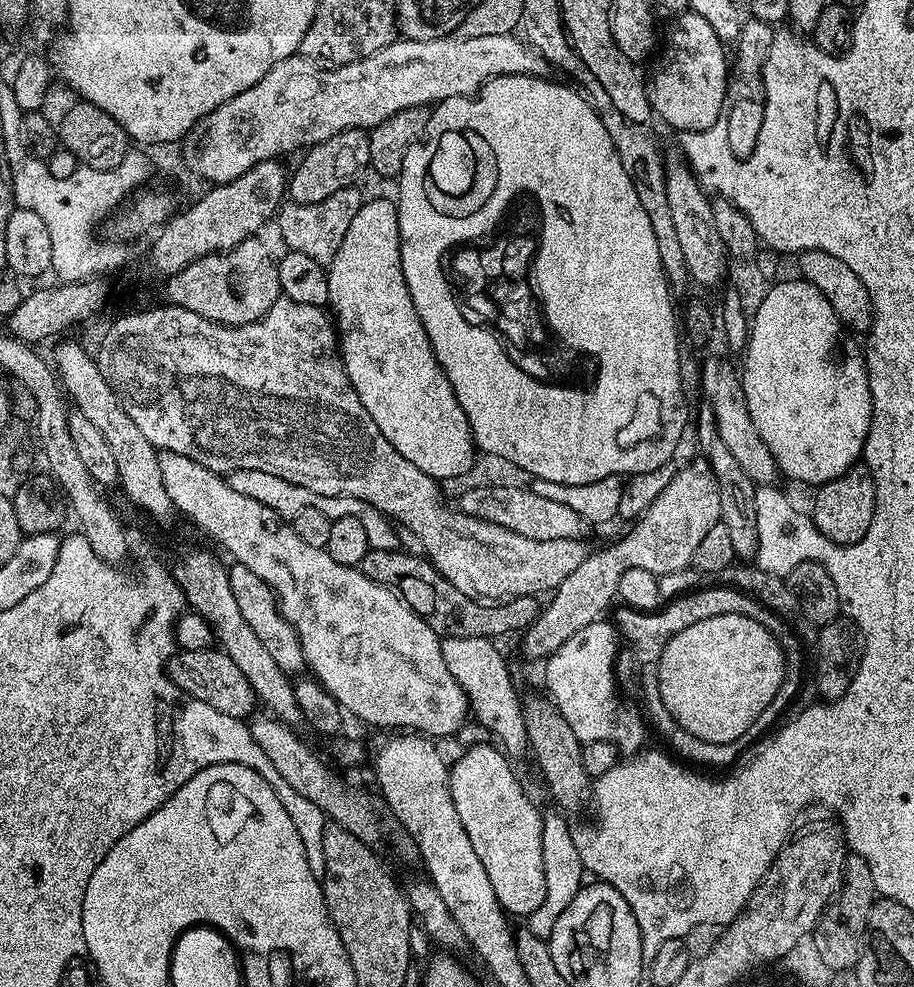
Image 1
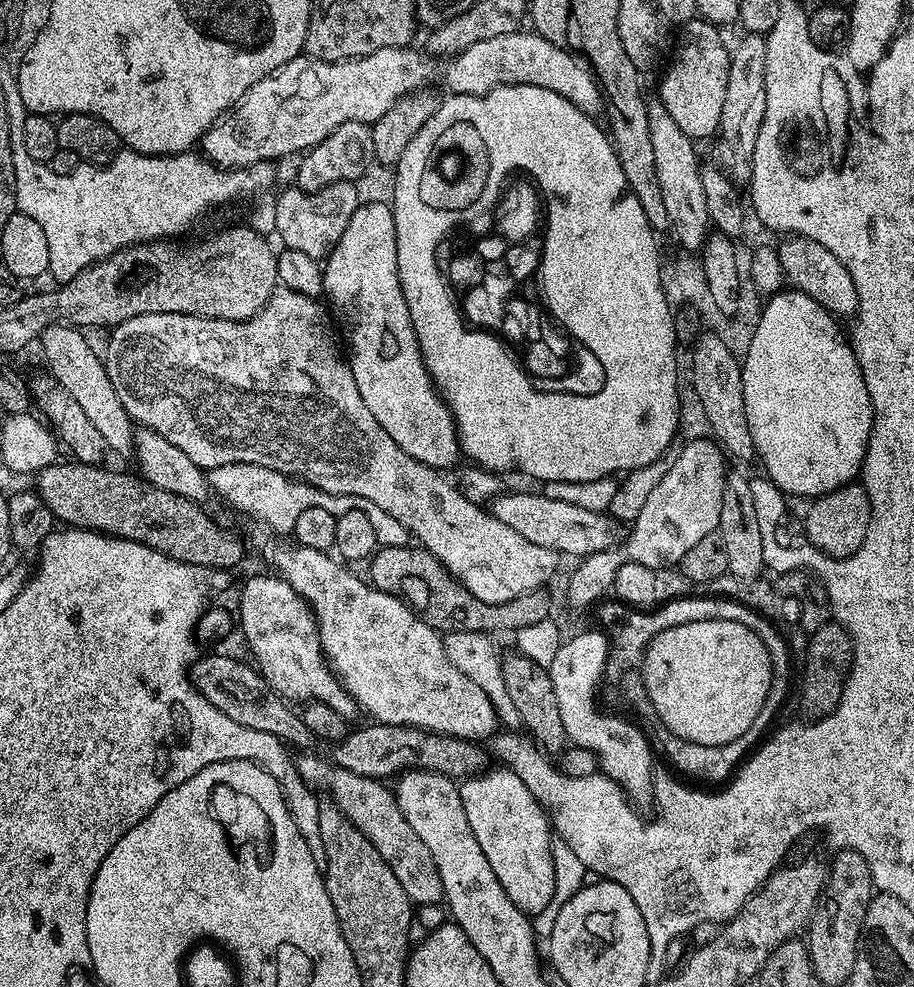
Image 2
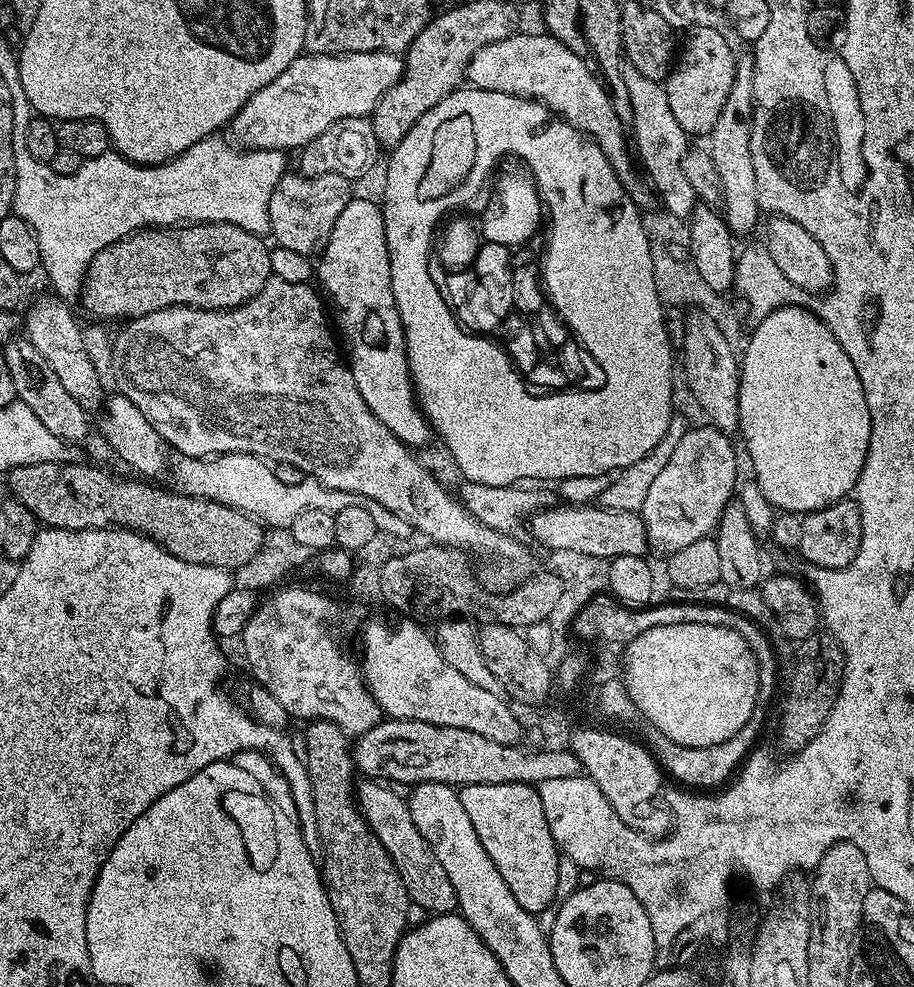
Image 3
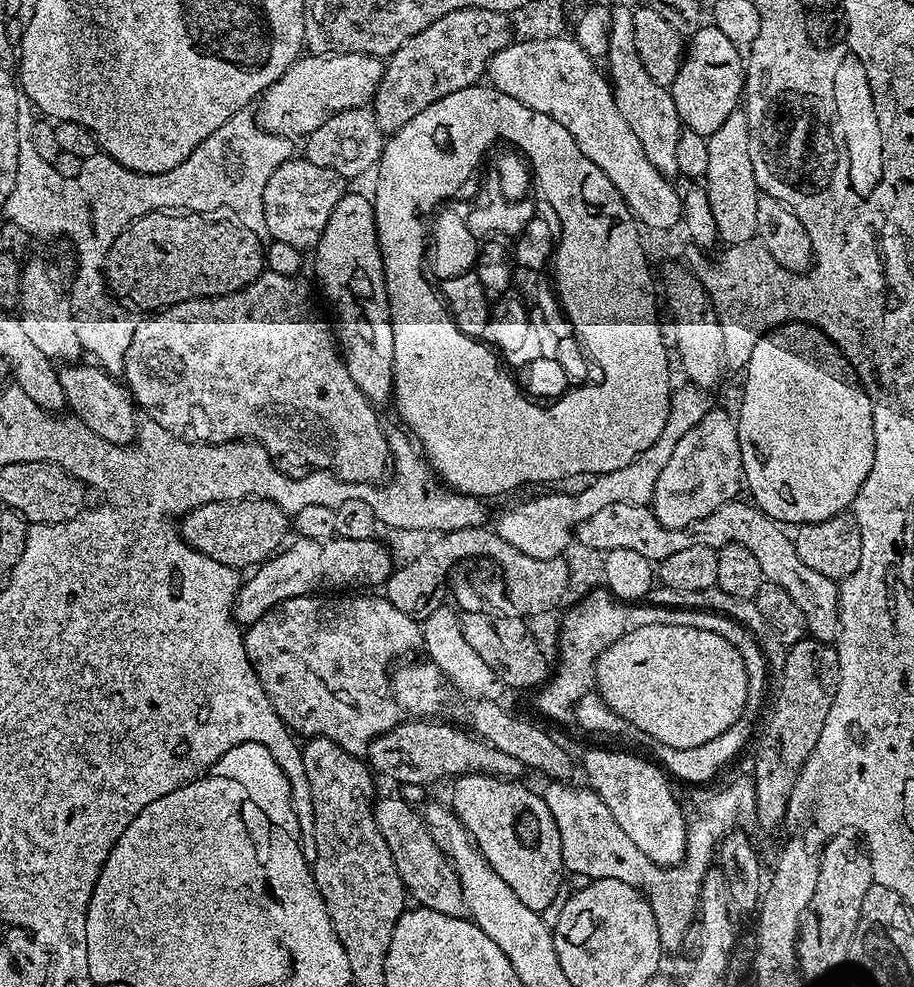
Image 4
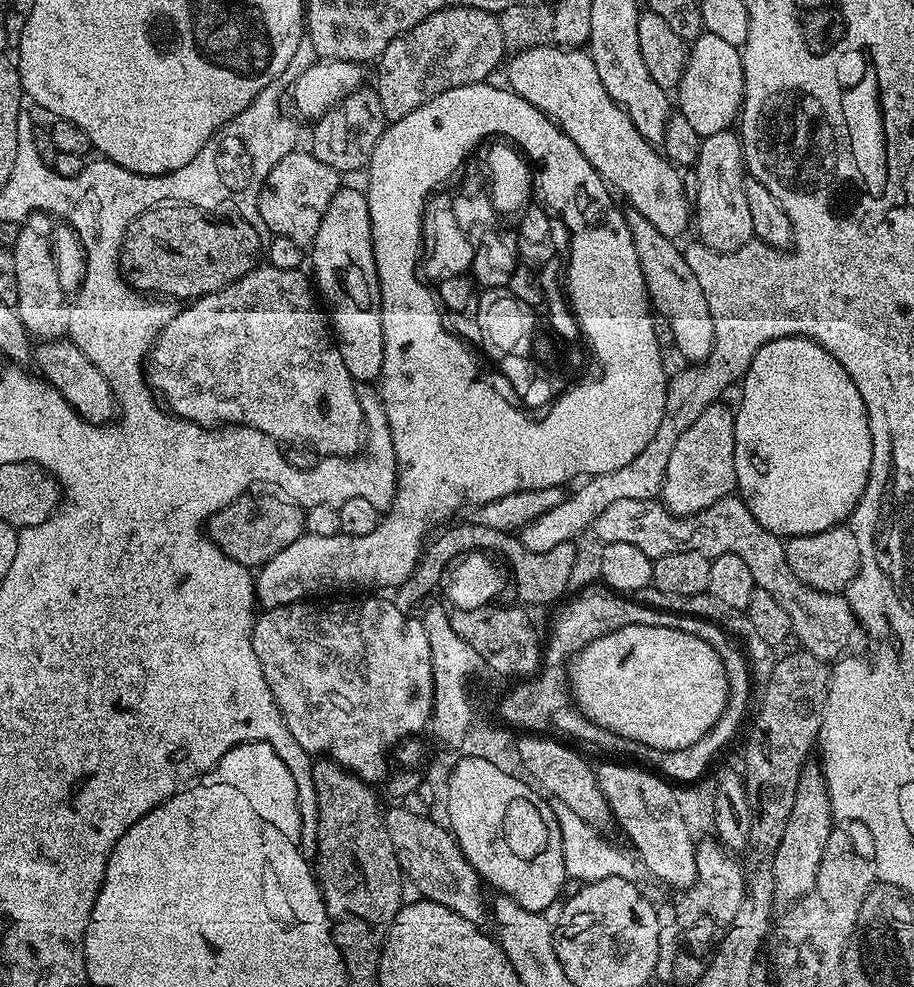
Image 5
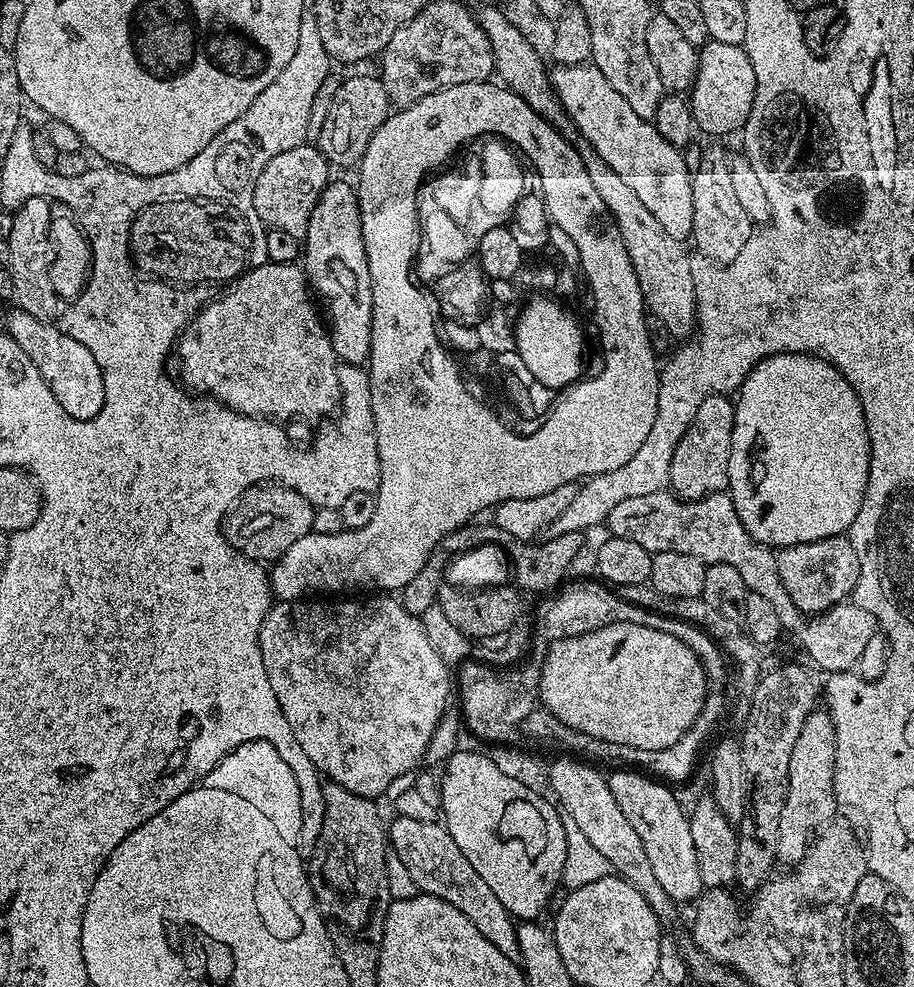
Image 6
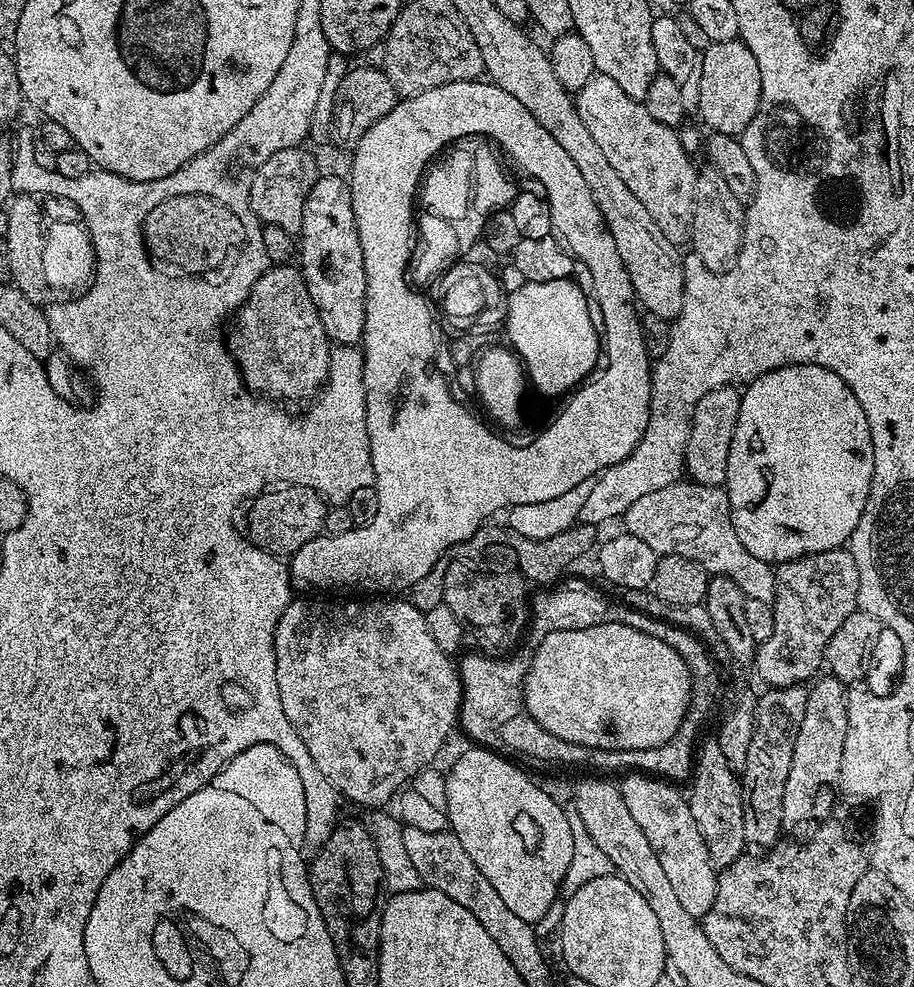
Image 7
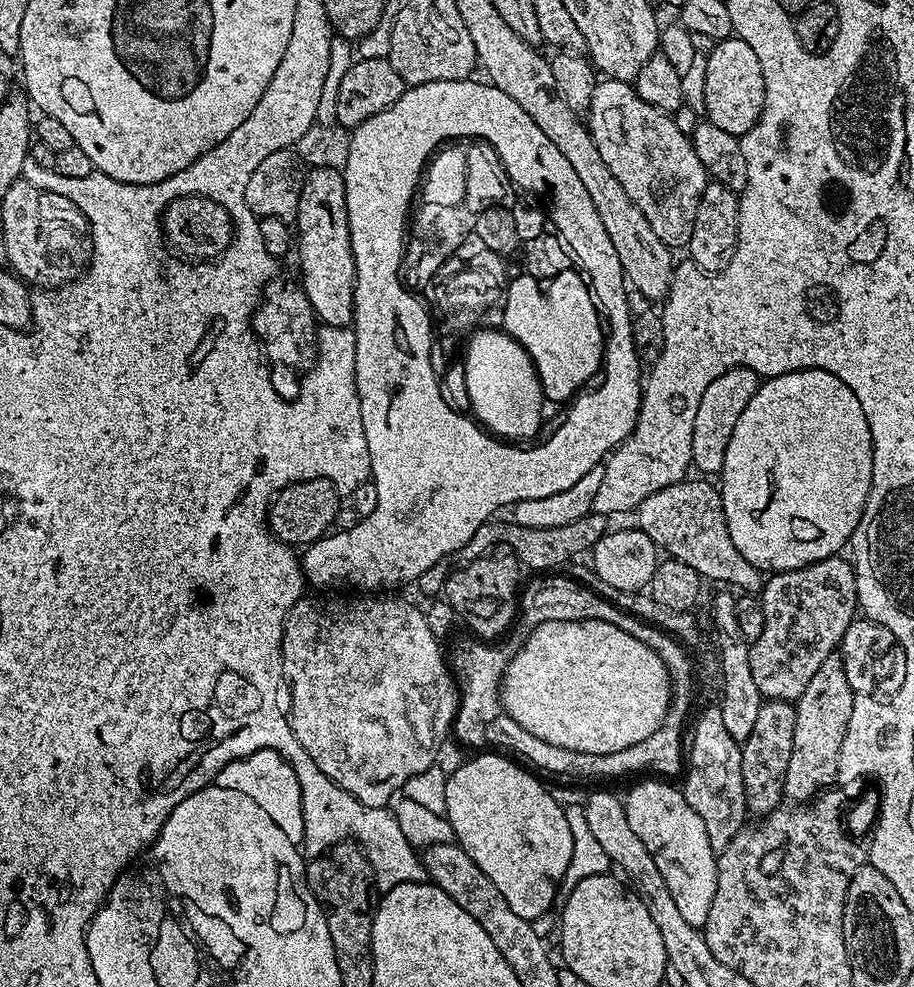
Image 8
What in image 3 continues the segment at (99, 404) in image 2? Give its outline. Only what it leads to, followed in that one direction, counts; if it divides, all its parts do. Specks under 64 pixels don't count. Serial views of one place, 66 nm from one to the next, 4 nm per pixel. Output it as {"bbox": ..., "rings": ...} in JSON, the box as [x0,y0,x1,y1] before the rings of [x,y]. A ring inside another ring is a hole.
{"bbox":[26,296,100,405],"rings":[[[44,296],[41,300],[36,300],[32,304],[32,309],[26,316],[26,339],[50,362],[54,374],[78,398],[81,404],[91,405],[91,400],[96,400],[100,396],[100,376],[96,373],[96,364],[92,361],[92,356],[88,353],[88,344],[84,341],[84,332],[80,329],[78,321],[72,317],[72,312],[56,296]]]}

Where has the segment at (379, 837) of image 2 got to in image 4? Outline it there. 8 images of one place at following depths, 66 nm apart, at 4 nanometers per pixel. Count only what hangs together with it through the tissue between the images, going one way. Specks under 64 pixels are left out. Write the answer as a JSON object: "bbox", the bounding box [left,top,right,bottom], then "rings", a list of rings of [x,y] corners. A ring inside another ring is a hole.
{"bbox":[374,796,467,917],"rings":[[[388,796],[385,800],[377,799],[374,807],[378,830],[382,830],[386,846],[390,846],[394,866],[398,866],[398,874],[407,895],[411,899],[413,896],[416,899],[413,901],[419,907],[438,910],[438,914],[467,917],[466,898],[462,898],[462,886],[458,882],[456,868],[428,832],[423,815],[419,811],[415,812],[406,801],[399,800],[396,796]]]}

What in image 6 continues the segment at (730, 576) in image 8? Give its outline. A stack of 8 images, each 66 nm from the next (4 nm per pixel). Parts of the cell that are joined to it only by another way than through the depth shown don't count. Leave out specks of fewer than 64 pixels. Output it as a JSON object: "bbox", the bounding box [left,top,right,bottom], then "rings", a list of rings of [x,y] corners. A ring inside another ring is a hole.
{"bbox":[606,490,802,628],"rings":[[[668,490],[626,498],[626,502],[618,502],[618,506],[610,510],[606,528],[609,528],[607,531],[611,535],[630,538],[630,542],[638,542],[642,550],[653,554],[677,552],[690,554],[706,566],[716,563],[734,566],[742,576],[747,591],[762,594],[762,598],[774,606],[781,627],[794,628],[802,620],[802,614],[778,578],[776,552],[766,544],[757,544],[756,539],[744,529],[727,491],[715,492],[701,500],[682,500]]]}

